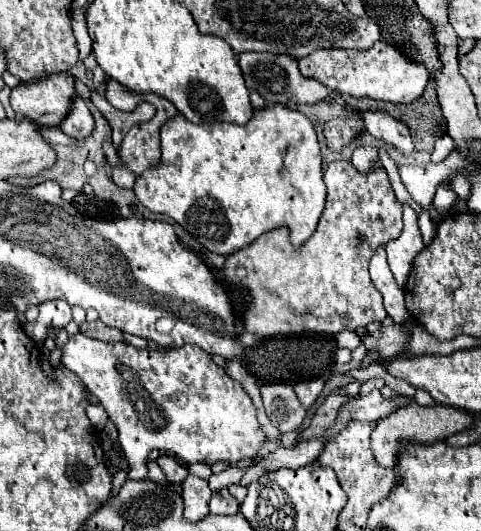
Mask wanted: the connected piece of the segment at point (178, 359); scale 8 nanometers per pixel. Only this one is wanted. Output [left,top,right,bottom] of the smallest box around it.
[62,333,268,479]

